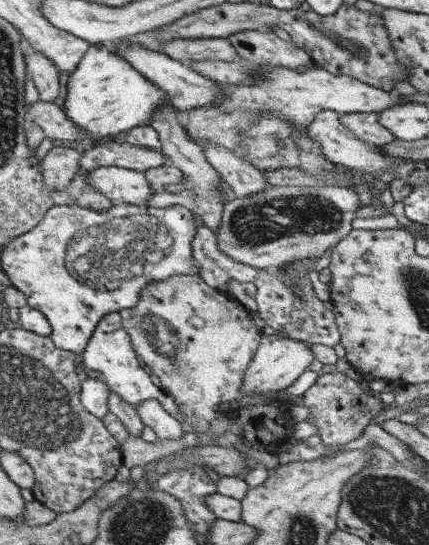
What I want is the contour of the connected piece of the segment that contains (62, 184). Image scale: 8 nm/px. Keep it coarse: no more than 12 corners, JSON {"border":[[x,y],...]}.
{"border":[[72,144],[54,145],[42,160],[48,188],[69,190],[81,169]]}

